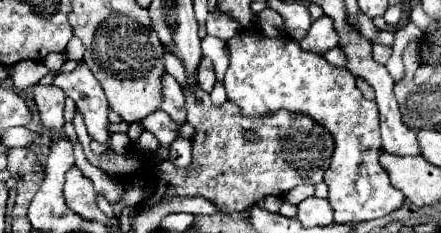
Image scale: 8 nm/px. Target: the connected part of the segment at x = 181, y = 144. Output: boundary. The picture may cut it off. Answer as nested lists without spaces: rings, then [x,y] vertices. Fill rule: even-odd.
[[[178,138],[170,144],[170,158],[168,158],[174,166],[184,168],[190,160],[192,160],[192,152],[190,152],[190,140]]]

